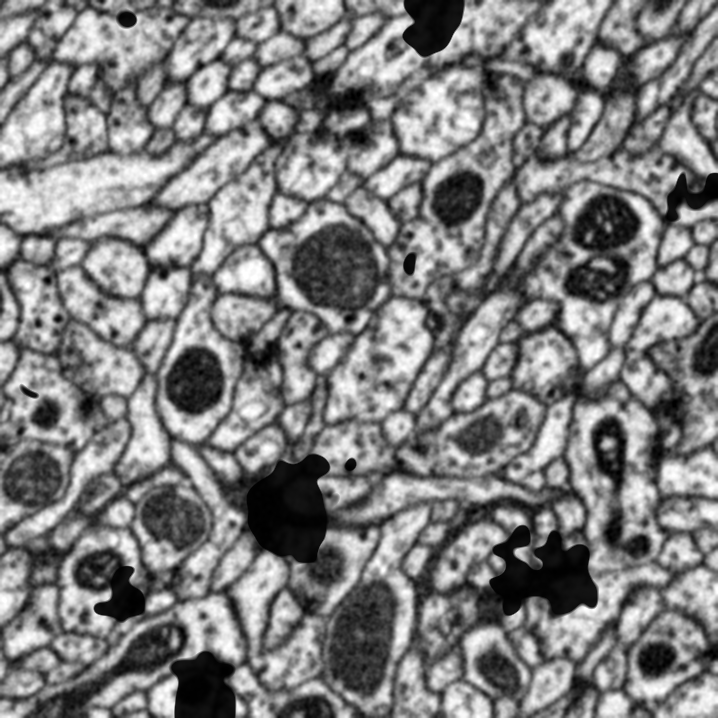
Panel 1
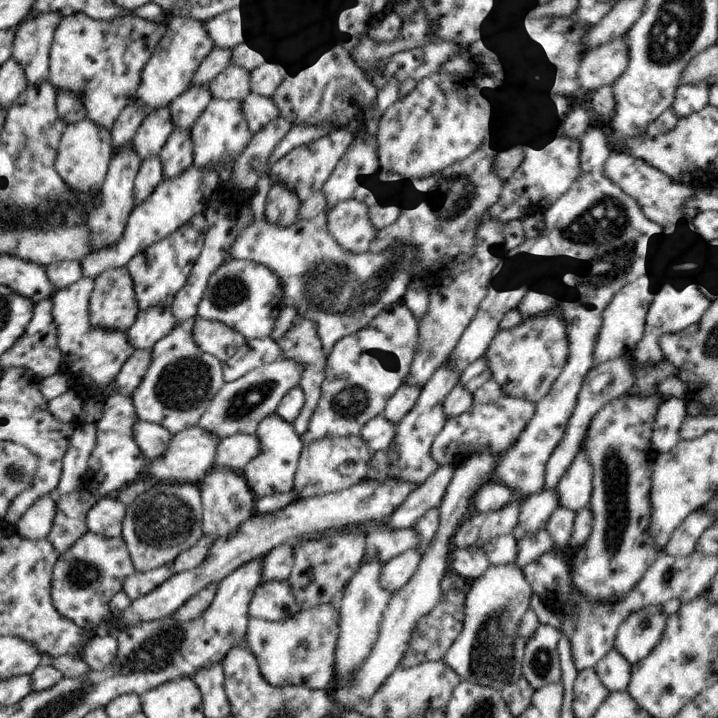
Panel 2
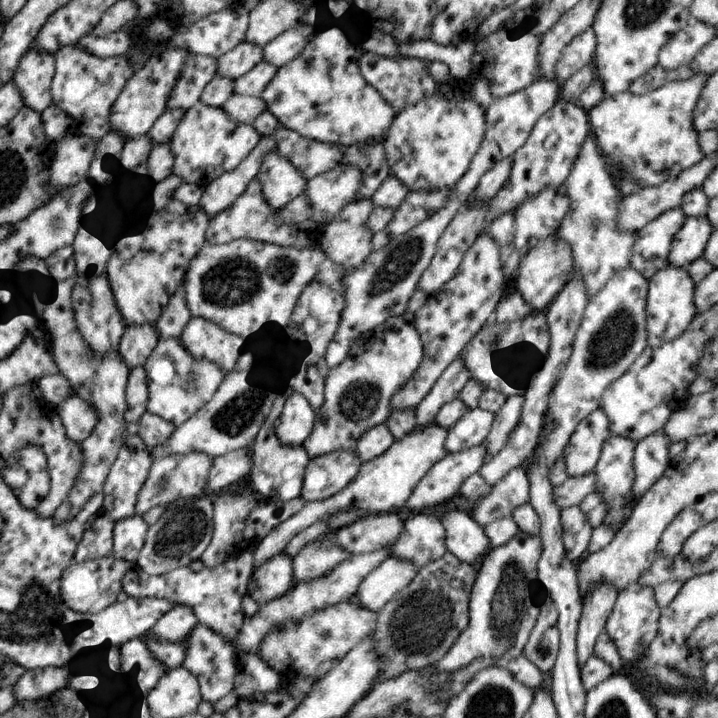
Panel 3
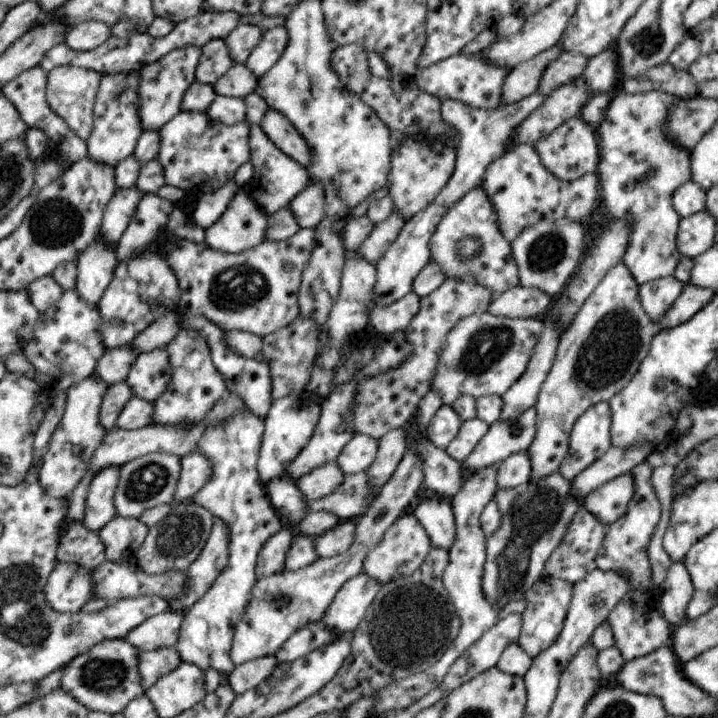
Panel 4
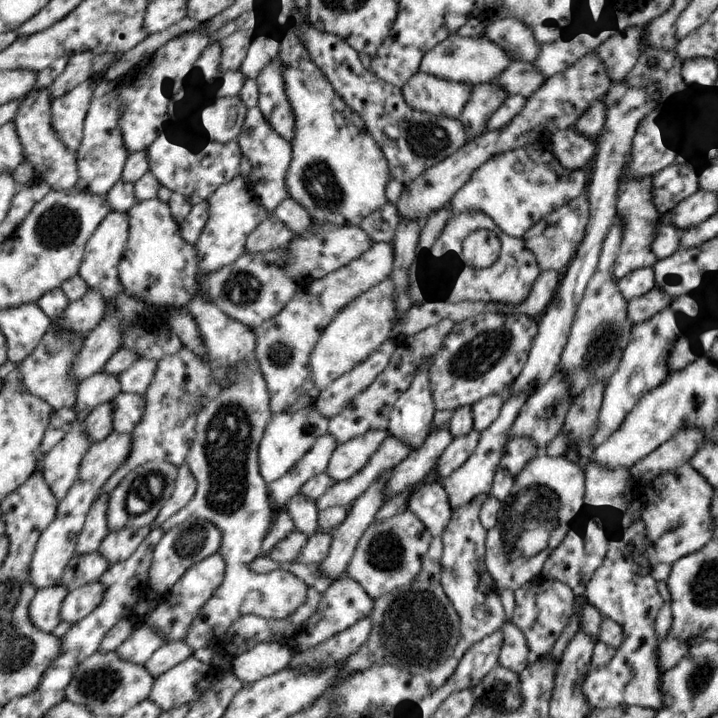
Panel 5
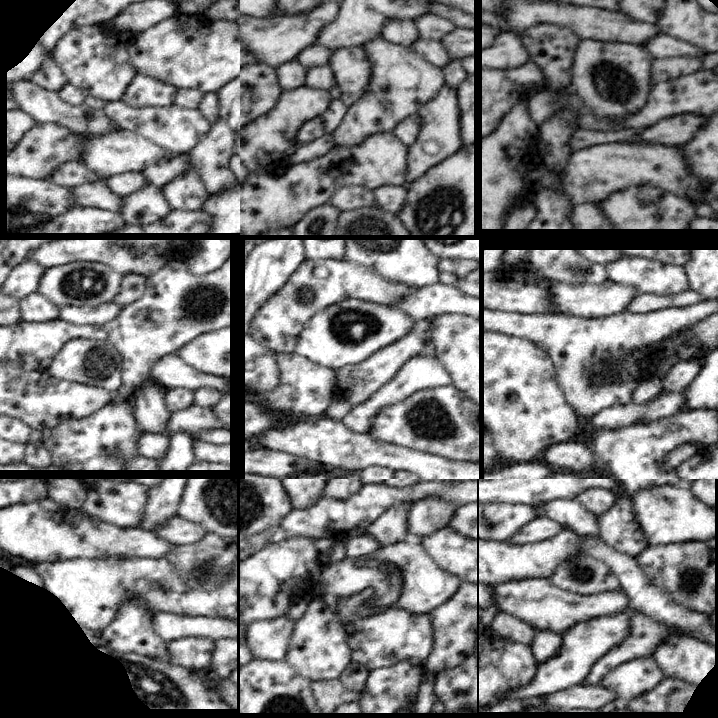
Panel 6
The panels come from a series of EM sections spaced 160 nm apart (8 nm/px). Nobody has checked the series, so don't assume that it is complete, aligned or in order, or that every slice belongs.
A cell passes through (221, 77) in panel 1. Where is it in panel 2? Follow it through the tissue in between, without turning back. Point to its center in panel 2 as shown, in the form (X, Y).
(184, 111)

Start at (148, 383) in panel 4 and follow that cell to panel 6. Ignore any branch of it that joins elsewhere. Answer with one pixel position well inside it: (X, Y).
(187, 192)

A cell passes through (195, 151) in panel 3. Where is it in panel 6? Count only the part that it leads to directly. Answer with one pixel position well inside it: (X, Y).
(352, 70)

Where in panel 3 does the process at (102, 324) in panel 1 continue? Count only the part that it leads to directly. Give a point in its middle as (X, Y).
(104, 383)

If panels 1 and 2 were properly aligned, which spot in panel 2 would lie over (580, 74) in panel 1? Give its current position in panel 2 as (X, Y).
(587, 89)

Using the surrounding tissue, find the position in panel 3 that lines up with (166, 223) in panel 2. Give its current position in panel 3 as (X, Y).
(160, 208)

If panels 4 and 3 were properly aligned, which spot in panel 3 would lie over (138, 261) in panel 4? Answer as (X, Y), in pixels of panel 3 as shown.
(133, 263)

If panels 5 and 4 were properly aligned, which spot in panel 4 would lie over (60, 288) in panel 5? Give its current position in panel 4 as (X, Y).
(58, 285)

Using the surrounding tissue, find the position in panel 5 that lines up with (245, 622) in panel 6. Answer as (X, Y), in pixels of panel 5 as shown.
(474, 635)

